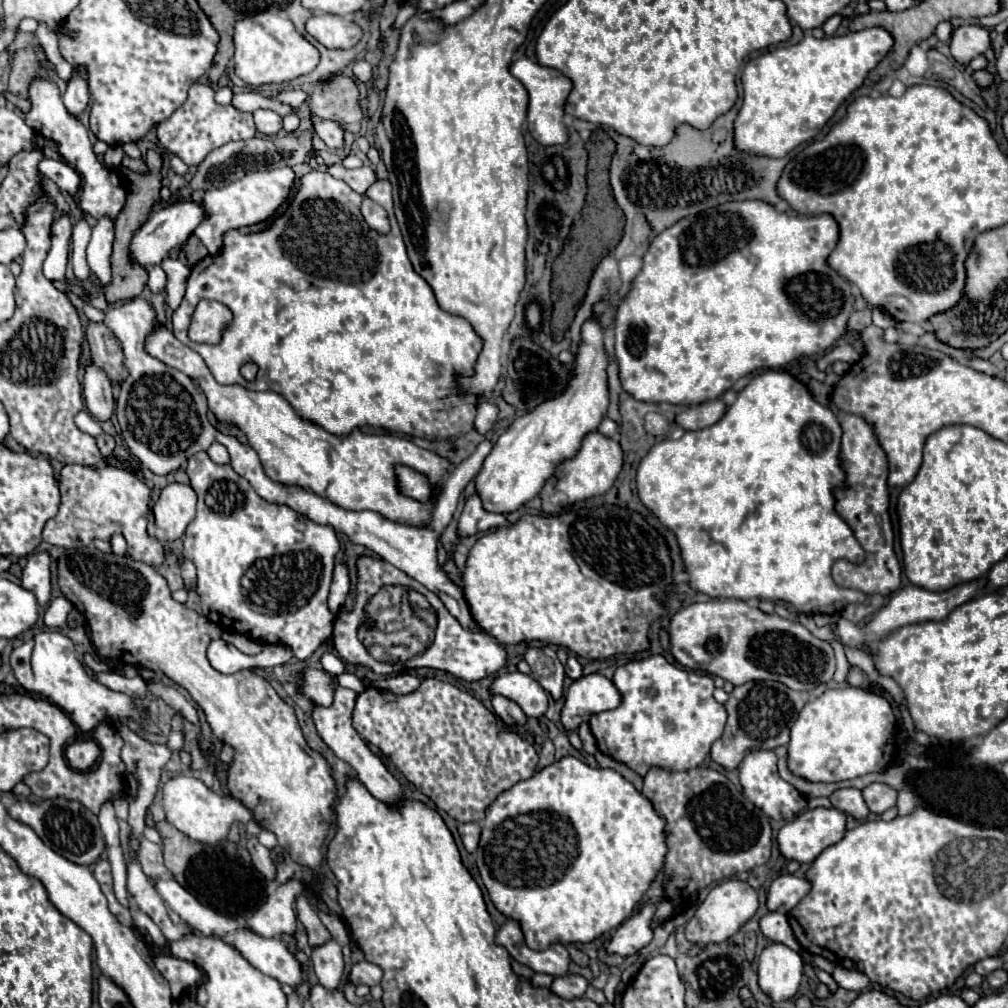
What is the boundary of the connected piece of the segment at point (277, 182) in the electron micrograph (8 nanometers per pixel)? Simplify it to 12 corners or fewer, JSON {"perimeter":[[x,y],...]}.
{"perimeter":[[290,168],[250,172],[202,198],[208,252],[224,232],[266,222],[288,200]]}

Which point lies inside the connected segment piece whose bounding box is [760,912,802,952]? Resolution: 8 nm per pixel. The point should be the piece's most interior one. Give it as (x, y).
(775, 925)

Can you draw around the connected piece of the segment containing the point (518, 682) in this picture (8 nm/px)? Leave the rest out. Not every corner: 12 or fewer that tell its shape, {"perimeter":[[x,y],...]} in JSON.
{"perimeter":[[508,672],[492,694],[514,700],[530,718],[548,710],[546,690],[528,674]]}

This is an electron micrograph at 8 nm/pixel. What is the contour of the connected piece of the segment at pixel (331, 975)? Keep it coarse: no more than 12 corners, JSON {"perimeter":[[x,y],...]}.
{"perimeter":[[336,940],[312,948],[320,984],[340,988],[344,958]]}

